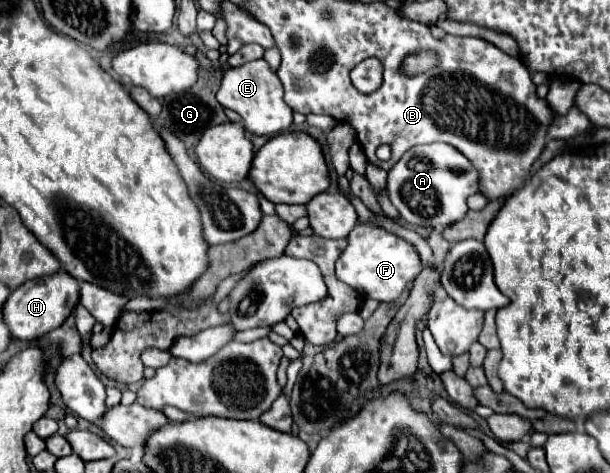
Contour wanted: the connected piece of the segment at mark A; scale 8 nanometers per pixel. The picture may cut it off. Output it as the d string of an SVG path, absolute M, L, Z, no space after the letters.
M434 142L414 146L414 150L408 150L396 162L388 172L388 192L392 204L408 224L420 228L446 228L466 216L466 200L478 192L478 178L478 170L460 154L460 150L444 142Z

